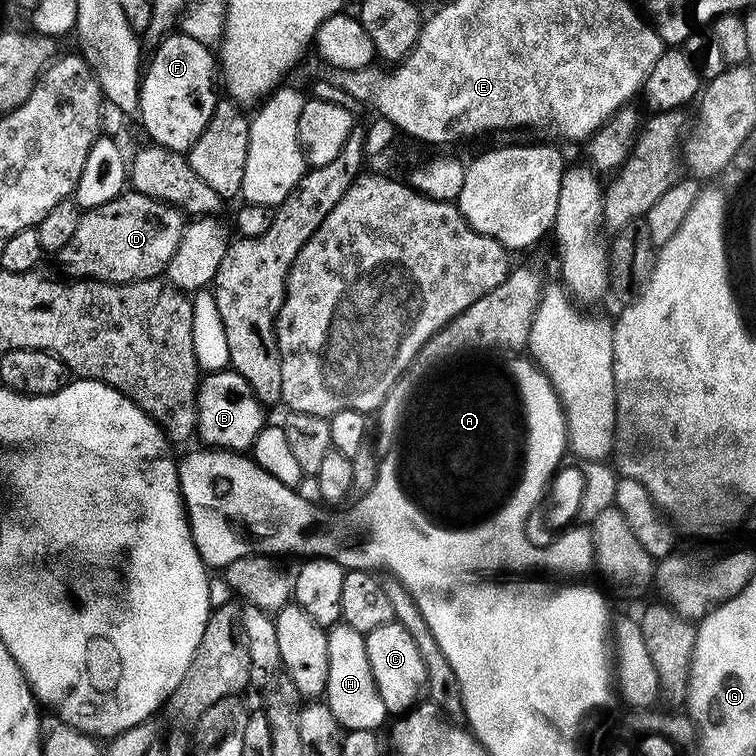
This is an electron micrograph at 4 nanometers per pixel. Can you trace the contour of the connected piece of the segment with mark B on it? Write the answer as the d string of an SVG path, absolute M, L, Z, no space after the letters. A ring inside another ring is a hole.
M231 370L207 373L200 381L200 389L196 391L196 436L204 439L203 443L209 448L247 453L260 431L266 426L264 412L266 412L265 405L261 404L260 399L252 393L246 378Z

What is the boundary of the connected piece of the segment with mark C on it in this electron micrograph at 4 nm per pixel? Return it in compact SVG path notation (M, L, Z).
M393 622L378 626L365 635L366 658L370 658L370 670L374 673L374 682L386 710L390 714L403 714L412 711L425 699L427 689L427 670L422 657L405 626Z

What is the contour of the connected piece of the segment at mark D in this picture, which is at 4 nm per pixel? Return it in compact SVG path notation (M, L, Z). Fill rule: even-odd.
M125 190L102 206L81 211L70 242L58 253L65 277L73 280L101 280L107 284L129 284L155 280L167 269L178 242L182 242L185 213L175 204Z

